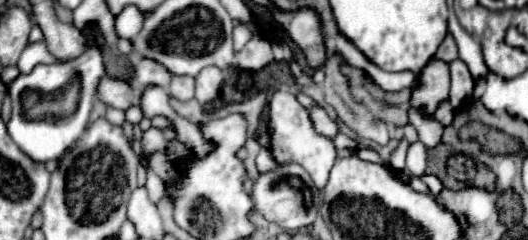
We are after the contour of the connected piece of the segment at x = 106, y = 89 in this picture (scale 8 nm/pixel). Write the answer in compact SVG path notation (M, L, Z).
M103 76L97 86L97 98L107 106L127 110L129 106L137 106L141 98L141 88L133 88L123 80L115 80L111 76Z

